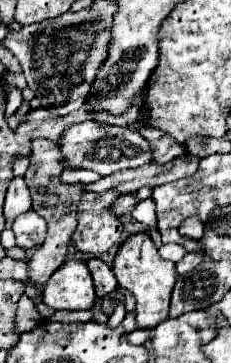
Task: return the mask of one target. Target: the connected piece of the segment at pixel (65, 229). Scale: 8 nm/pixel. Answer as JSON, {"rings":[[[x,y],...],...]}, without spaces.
{"rings":[[[33,139],[31,141],[31,165],[25,173],[25,183],[31,191],[33,199],[33,209],[47,221],[47,237],[41,247],[35,249],[31,255],[27,267],[31,273],[31,283],[35,287],[41,287],[49,281],[49,277],[65,263],[67,247],[71,245],[71,235],[77,225],[77,203],[85,195],[83,185],[63,185],[59,181],[61,171],[65,169],[63,163],[59,161],[59,147],[53,141],[47,139]]]}

